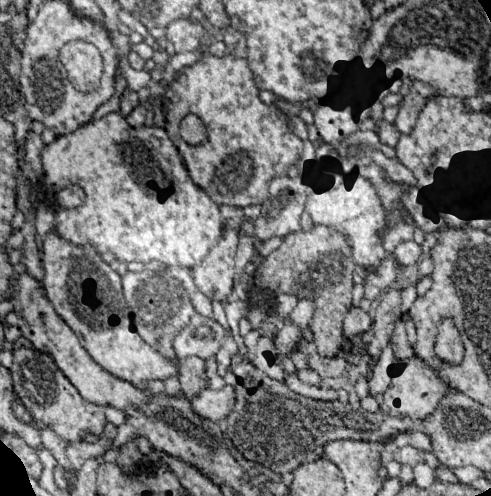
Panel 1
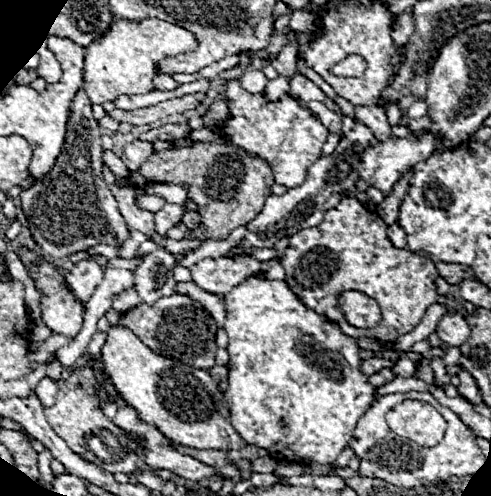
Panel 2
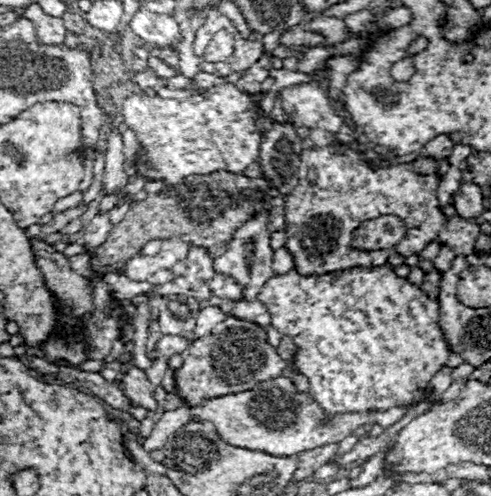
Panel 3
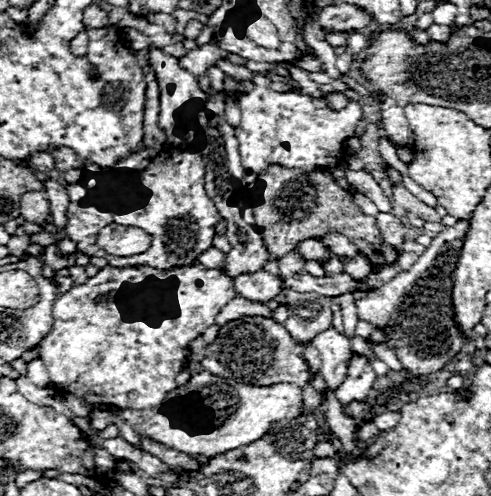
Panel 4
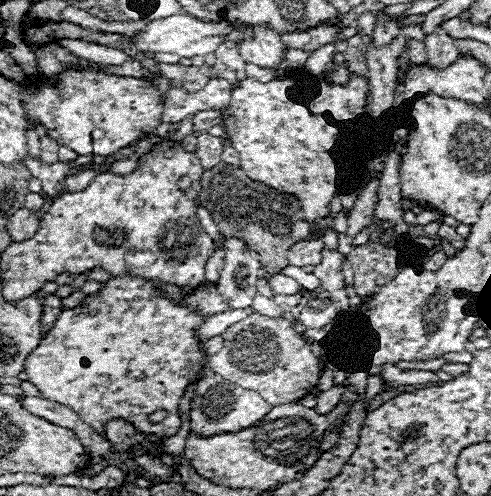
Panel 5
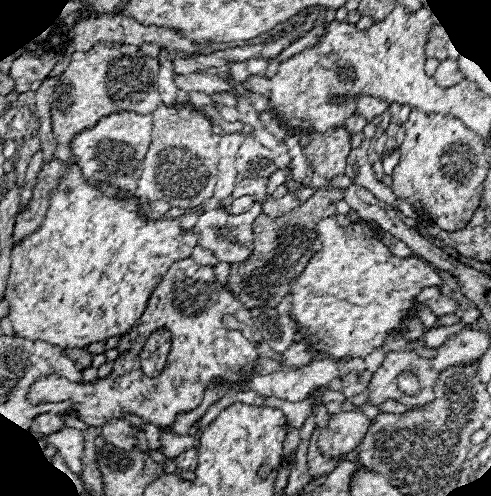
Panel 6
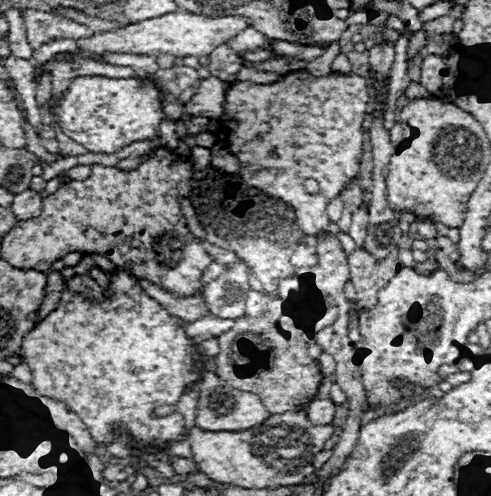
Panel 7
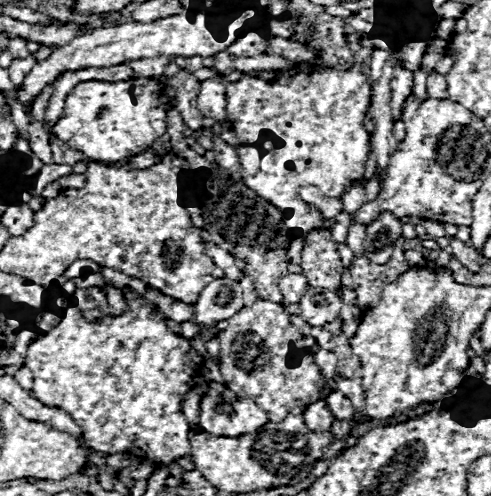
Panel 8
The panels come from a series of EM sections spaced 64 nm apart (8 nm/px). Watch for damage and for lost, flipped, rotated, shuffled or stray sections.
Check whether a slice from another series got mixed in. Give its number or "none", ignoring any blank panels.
none

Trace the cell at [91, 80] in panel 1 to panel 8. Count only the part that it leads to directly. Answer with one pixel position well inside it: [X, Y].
[135, 222]

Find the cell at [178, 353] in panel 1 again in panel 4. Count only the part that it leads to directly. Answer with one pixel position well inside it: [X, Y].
[309, 313]

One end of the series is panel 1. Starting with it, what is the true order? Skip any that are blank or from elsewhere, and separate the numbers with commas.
1, 2, 4, 3, 6, 5, 7, 8

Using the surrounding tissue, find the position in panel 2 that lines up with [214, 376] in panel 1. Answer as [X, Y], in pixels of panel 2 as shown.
[115, 269]

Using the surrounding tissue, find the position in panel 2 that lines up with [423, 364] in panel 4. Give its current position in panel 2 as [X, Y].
[42, 242]

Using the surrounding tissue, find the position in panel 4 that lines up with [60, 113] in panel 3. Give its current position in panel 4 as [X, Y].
[430, 114]

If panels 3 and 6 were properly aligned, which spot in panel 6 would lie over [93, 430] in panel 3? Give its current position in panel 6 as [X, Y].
[219, 17]

